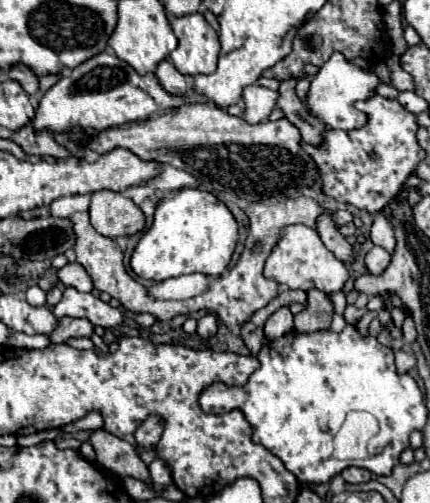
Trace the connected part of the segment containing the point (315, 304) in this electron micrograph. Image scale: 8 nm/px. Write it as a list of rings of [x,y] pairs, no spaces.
[[[310,288],[308,292],[308,308],[294,316],[294,328],[300,332],[314,332],[330,328],[334,314],[334,306],[330,298],[318,288]]]

